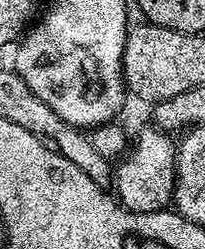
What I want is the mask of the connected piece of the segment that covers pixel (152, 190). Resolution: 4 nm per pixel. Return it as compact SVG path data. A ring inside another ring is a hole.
M149 127L142 129L133 138L128 152L117 162L112 173L112 185L116 197L134 215L167 208L174 199L174 181L178 178L176 141L169 132Z

